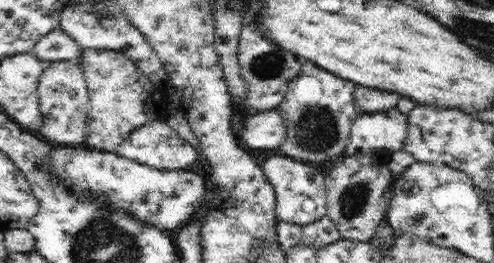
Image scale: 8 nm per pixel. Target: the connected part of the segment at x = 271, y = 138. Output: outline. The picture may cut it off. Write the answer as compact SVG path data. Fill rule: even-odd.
M278 108L248 114L238 136L240 142L252 150L278 149L286 137L284 118Z

